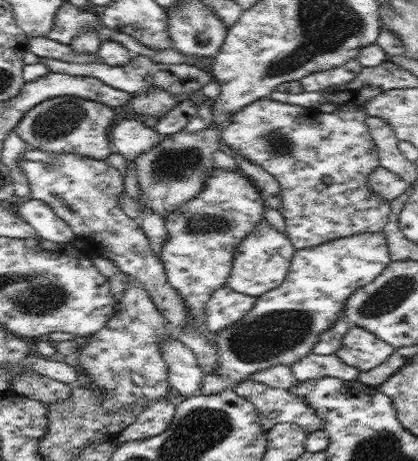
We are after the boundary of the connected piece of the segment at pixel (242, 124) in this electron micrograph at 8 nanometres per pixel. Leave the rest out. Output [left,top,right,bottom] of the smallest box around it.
[221,97,393,250]

